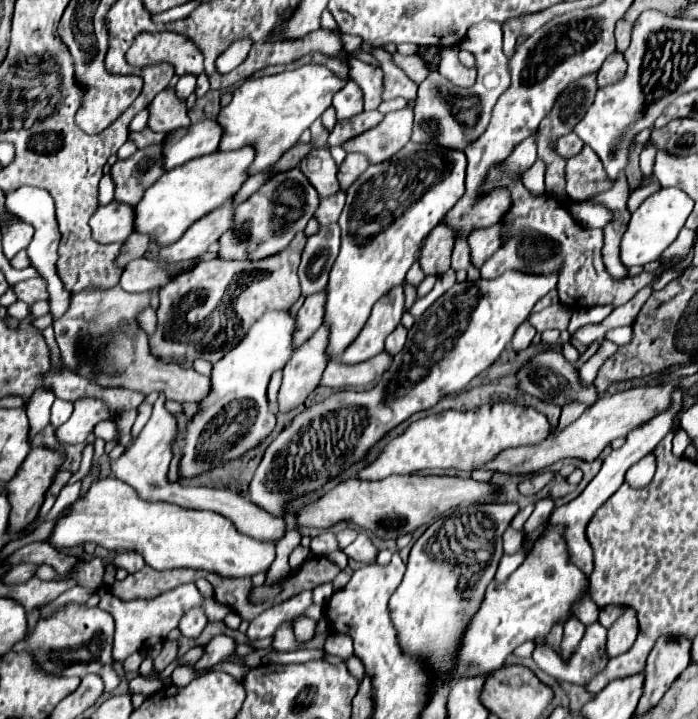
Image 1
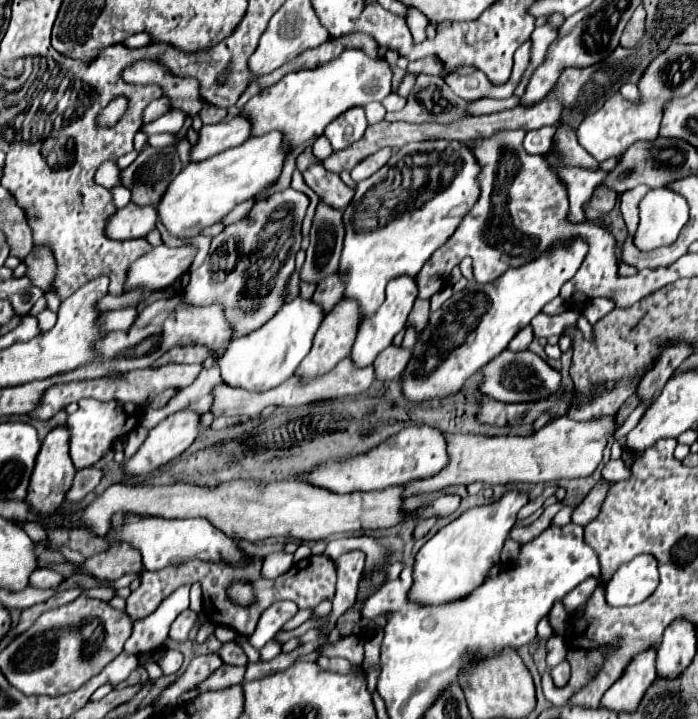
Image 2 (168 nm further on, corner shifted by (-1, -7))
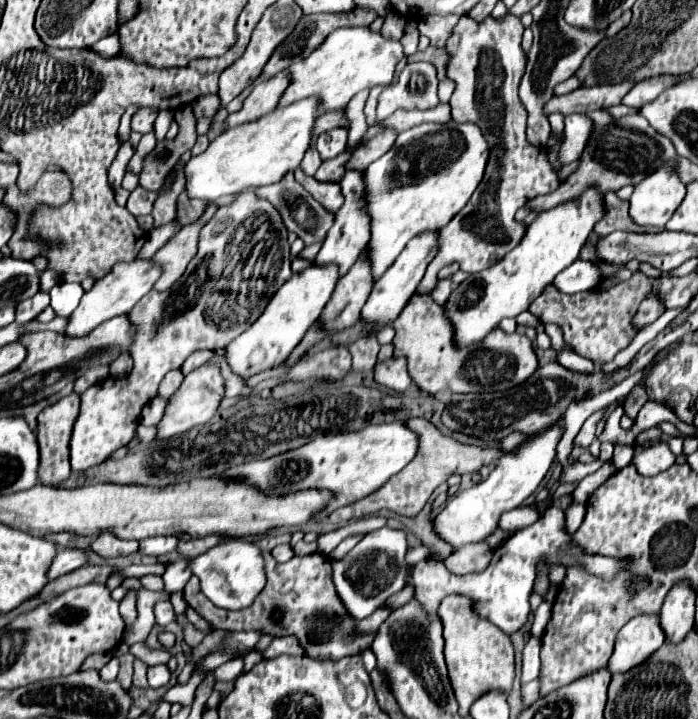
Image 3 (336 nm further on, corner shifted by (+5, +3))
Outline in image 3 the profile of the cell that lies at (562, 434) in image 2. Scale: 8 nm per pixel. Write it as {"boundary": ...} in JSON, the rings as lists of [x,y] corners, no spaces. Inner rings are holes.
{"boundary":[[[410,418],[404,422],[412,432],[418,432],[418,456],[414,456],[414,460],[410,464],[406,464],[406,468],[402,468],[402,472],[398,472],[398,476],[392,476],[380,490],[376,490],[374,494],[366,496],[364,500],[358,500],[354,504],[350,504],[348,508],[340,508],[330,516],[330,522],[334,524],[344,524],[350,520],[358,520],[362,516],[370,516],[378,510],[390,510],[396,512],[400,516],[416,516],[424,504],[428,502],[430,494],[448,480],[448,476],[452,474],[468,474],[468,472],[478,472],[482,466],[498,460],[504,452],[498,450],[498,446],[464,446],[460,442],[456,442],[450,436],[440,434],[440,430],[430,424],[424,418]]]}

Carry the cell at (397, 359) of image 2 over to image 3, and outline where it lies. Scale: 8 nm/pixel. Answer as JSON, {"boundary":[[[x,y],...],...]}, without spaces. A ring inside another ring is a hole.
{"boundary":[[[390,358],[386,362],[378,362],[374,368],[374,380],[394,392],[406,392],[406,388],[412,384],[404,358]]]}

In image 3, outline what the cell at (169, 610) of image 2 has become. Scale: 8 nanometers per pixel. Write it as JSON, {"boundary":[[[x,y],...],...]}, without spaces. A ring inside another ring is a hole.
{"boundary":[[[176,560],[166,568],[166,574],[162,576],[166,582],[166,592],[182,592],[186,582],[190,580],[190,562],[188,560]]]}

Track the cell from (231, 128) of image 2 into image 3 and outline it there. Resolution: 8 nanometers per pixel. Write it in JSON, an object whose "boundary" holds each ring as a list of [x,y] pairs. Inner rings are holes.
{"boundary":[[[282,70],[278,72],[278,76],[258,84],[250,96],[244,100],[244,106],[240,112],[236,114],[230,114],[228,120],[226,120],[226,128],[232,128],[232,126],[238,126],[238,124],[246,124],[246,122],[252,122],[268,112],[272,112],[280,98],[282,98],[282,92],[290,86],[290,72],[288,70]]]}

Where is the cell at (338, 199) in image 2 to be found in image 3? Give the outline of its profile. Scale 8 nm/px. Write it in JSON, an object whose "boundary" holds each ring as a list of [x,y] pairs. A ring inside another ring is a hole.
{"boundary":[[[300,168],[294,172],[294,178],[314,196],[314,200],[318,200],[324,208],[328,208],[328,212],[336,212],[342,206],[344,196],[342,196],[338,184],[318,182],[316,178],[308,178],[308,176],[304,176],[304,172]]]}

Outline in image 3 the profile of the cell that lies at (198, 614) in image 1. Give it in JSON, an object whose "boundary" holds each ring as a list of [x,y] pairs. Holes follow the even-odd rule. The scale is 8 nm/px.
{"boundary":[[[162,600],[162,602],[156,602],[154,606],[154,616],[156,616],[156,622],[160,626],[166,626],[174,620],[174,608],[170,604],[170,600]]]}

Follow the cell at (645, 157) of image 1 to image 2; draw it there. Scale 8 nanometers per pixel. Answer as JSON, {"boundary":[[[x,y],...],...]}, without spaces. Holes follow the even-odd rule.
{"boundary":[[[636,186],[632,190],[626,192],[626,196],[622,196],[622,204],[620,204],[620,210],[622,210],[622,216],[624,216],[624,222],[626,222],[627,231],[630,234],[634,234],[634,230],[638,226],[638,204],[640,200],[644,198],[644,194],[648,192],[650,188],[648,186]]]}

